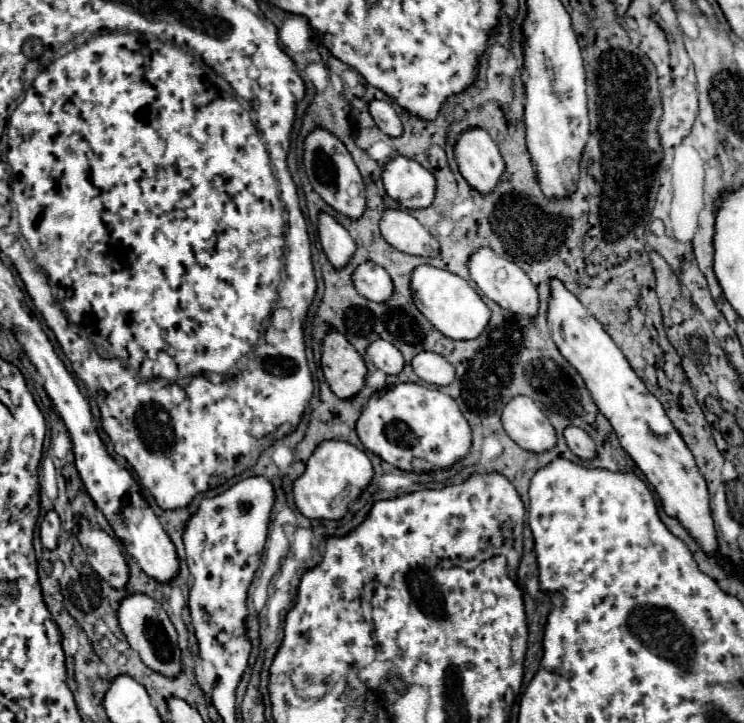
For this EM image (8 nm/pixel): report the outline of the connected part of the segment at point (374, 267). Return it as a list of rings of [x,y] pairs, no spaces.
[[[364,262],[362,266],[356,268],[354,284],[356,284],[356,290],[372,302],[386,302],[394,292],[390,274],[374,262]]]

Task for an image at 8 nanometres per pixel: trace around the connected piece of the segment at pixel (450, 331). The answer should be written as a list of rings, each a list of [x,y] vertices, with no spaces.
[[[418,266],[412,272],[412,296],[416,308],[438,328],[444,336],[452,340],[474,340],[478,338],[490,322],[490,308],[478,296],[478,292],[460,276],[440,270],[434,266]]]

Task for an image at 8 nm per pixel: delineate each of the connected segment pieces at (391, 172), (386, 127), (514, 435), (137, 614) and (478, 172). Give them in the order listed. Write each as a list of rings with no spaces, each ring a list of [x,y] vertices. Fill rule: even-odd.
[[[404,156],[386,164],[382,180],[388,196],[410,210],[428,208],[436,194],[434,174],[422,168],[416,160]]]
[[[374,100],[374,102],[370,104],[370,114],[372,114],[376,126],[378,126],[382,132],[386,132],[386,134],[392,136],[392,138],[394,138],[394,136],[402,136],[402,122],[400,122],[398,114],[394,112],[394,108],[392,108],[388,102],[384,102],[384,100]]]
[[[528,396],[512,398],[502,412],[504,430],[524,450],[542,454],[556,446],[556,430]]]
[[[144,594],[128,596],[120,604],[118,620],[120,620],[120,628],[122,628],[128,644],[132,646],[132,650],[136,650],[140,654],[142,662],[150,670],[154,670],[162,676],[170,676],[170,678],[180,676],[182,660],[180,660],[180,648],[178,648],[178,634],[170,622],[166,610],[156,600],[152,600],[150,596],[144,596]]]
[[[472,128],[458,138],[456,160],[466,182],[482,194],[494,192],[506,168],[496,142],[480,128]]]

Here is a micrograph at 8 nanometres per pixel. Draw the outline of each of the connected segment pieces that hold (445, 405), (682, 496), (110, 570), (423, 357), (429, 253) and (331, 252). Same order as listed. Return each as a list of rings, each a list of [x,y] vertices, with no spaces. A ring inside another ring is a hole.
[[[392,384],[380,392],[374,392],[362,410],[362,416],[356,424],[356,432],[362,440],[362,444],[380,456],[390,466],[396,466],[398,470],[406,472],[432,472],[434,468],[450,470],[458,460],[462,460],[470,448],[472,448],[472,432],[468,426],[468,420],[462,416],[458,404],[454,404],[454,398],[442,394],[440,390],[424,388],[418,384]]]
[[[552,280],[550,290],[552,296],[548,306],[548,322],[552,322],[552,338],[562,356],[584,378],[596,406],[612,424],[620,446],[658,492],[664,512],[676,518],[708,556],[718,556],[718,540],[710,516],[706,480],[700,474],[694,456],[684,444],[680,432],[668,418],[664,406],[648,392],[640,376],[630,368],[620,348],[606,334],[602,324],[586,312],[582,302],[572,292],[568,292],[560,280]]]
[[[80,518],[80,534],[78,540],[88,556],[88,562],[100,578],[104,578],[110,586],[122,590],[130,580],[130,570],[126,558],[120,550],[120,544],[108,536],[104,530],[92,530],[88,520]]]
[[[420,352],[412,360],[412,368],[428,384],[436,386],[446,386],[454,380],[454,366],[444,358],[434,352]]]
[[[386,210],[380,220],[380,232],[384,240],[400,252],[424,258],[434,258],[440,252],[438,240],[404,210]]]
[[[320,214],[318,220],[320,244],[334,268],[344,268],[356,252],[356,244],[352,236],[328,214]]]

